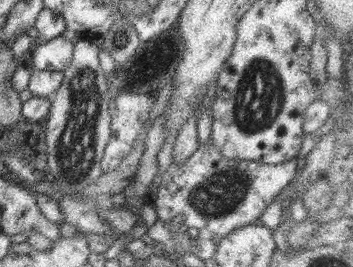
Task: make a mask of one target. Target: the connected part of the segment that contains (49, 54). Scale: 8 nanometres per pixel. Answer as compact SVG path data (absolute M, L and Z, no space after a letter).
M58 35L51 40L43 40L33 45L30 67L43 71L64 72L73 58L73 42Z

